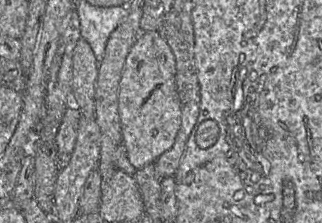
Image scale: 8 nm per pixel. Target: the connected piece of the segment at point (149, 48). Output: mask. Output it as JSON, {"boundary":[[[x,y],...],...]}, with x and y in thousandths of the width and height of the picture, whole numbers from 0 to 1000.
{"boundary":[[[494,139],[438,143],[391,256],[366,404],[379,637],[425,762],[478,731],[540,646],[562,565],[543,341],[543,251]]]}

